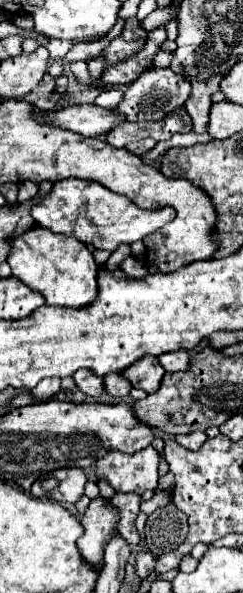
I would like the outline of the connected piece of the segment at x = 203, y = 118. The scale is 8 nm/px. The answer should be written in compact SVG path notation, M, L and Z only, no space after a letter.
M215 75L215 77L209 77L207 83L193 83L193 89L191 89L191 97L185 105L189 117L193 119L193 131L197 133L205 133L207 131L207 121L209 121L209 107L211 107L211 93L215 93L219 89L219 81L223 77L221 75Z

